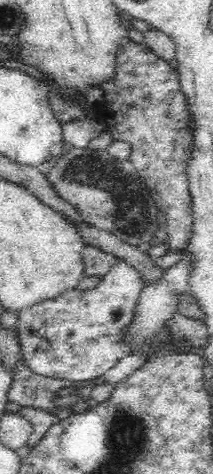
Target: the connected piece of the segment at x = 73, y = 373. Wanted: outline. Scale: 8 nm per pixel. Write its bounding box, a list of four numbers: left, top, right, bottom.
[17,259,146,382]

